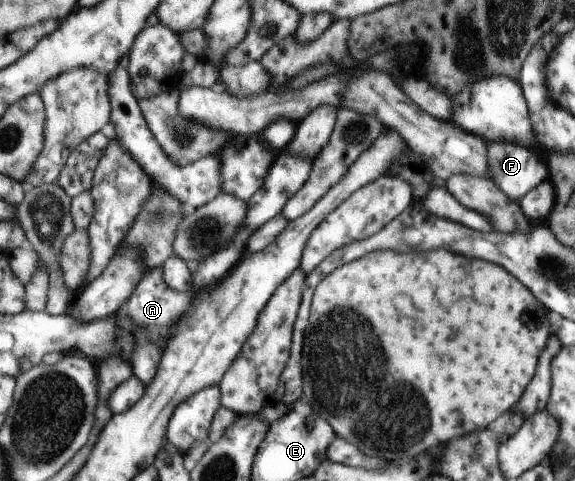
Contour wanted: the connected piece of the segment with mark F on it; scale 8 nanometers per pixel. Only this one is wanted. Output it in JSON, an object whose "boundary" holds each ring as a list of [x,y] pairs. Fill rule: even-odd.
{"boundary":[[[487,141],[487,154],[491,180],[499,188],[499,192],[511,202],[519,202],[521,197],[547,180],[548,168],[544,156],[536,151],[511,142]]]}

